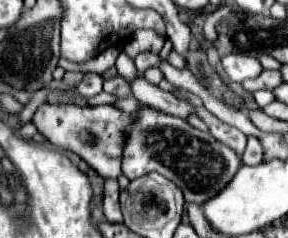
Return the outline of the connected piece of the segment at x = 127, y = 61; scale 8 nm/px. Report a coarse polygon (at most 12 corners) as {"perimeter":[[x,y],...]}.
{"perimeter":[[124,53],[116,59],[118,73],[132,85],[138,71],[134,61]]}

